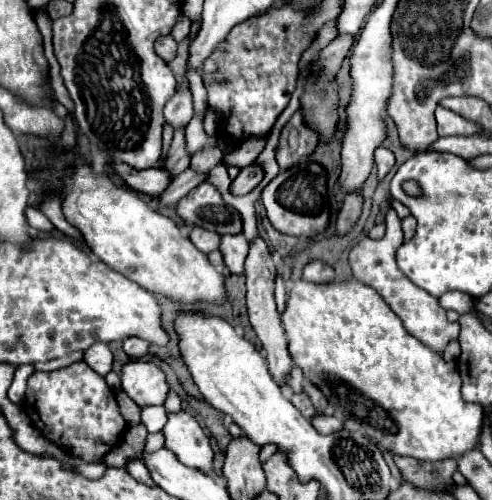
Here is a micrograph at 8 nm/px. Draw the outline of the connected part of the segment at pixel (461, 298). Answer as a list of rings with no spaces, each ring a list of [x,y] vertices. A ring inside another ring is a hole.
[[[453,291],[453,293],[445,293],[443,297],[439,297],[439,303],[443,309],[453,309],[457,311],[459,315],[465,315],[465,311],[471,311],[475,309],[473,307],[473,299],[461,291]]]

